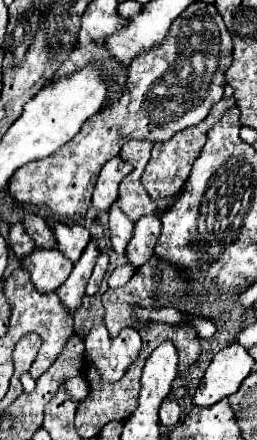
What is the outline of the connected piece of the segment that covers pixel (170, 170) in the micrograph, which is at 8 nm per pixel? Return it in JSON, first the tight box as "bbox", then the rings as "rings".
{"bbox":[142,97,236,199],"rings":[[[224,97],[224,99],[220,99],[220,101],[212,107],[212,111],[208,113],[208,117],[206,117],[202,123],[198,123],[198,125],[194,125],[194,127],[190,127],[190,129],[178,131],[178,133],[176,133],[170,141],[166,141],[166,143],[156,143],[156,145],[154,145],[154,149],[152,149],[152,159],[148,161],[146,171],[144,171],[144,177],[142,177],[142,185],[146,187],[150,199],[166,199],[166,197],[174,197],[174,195],[180,193],[182,185],[184,185],[186,179],[188,179],[188,173],[190,173],[192,163],[194,163],[196,157],[200,155],[200,137],[206,137],[208,129],[210,129],[234,103],[236,103],[234,97],[228,97],[228,99]]]}

